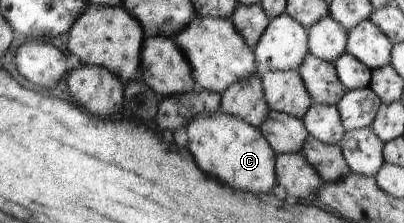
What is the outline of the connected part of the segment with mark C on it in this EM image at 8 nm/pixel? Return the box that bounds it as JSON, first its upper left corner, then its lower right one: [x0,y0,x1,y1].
[185,111,277,193]

